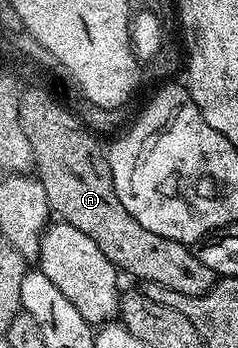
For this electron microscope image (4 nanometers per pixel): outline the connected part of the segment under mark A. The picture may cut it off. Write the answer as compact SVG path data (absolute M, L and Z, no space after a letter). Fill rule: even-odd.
M30 93L23 105L23 122L26 122L35 157L33 166L36 171L39 169L37 177L45 188L52 211L62 221L73 224L73 228L81 228L81 232L105 252L116 270L140 278L140 283L161 284L185 296L201 296L212 290L217 281L213 268L201 264L188 243L157 236L157 232L141 228L141 224L125 212L115 195L107 155L104 147L99 147L100 139L82 133L72 117L64 114L66 107L57 108L39 93Z

